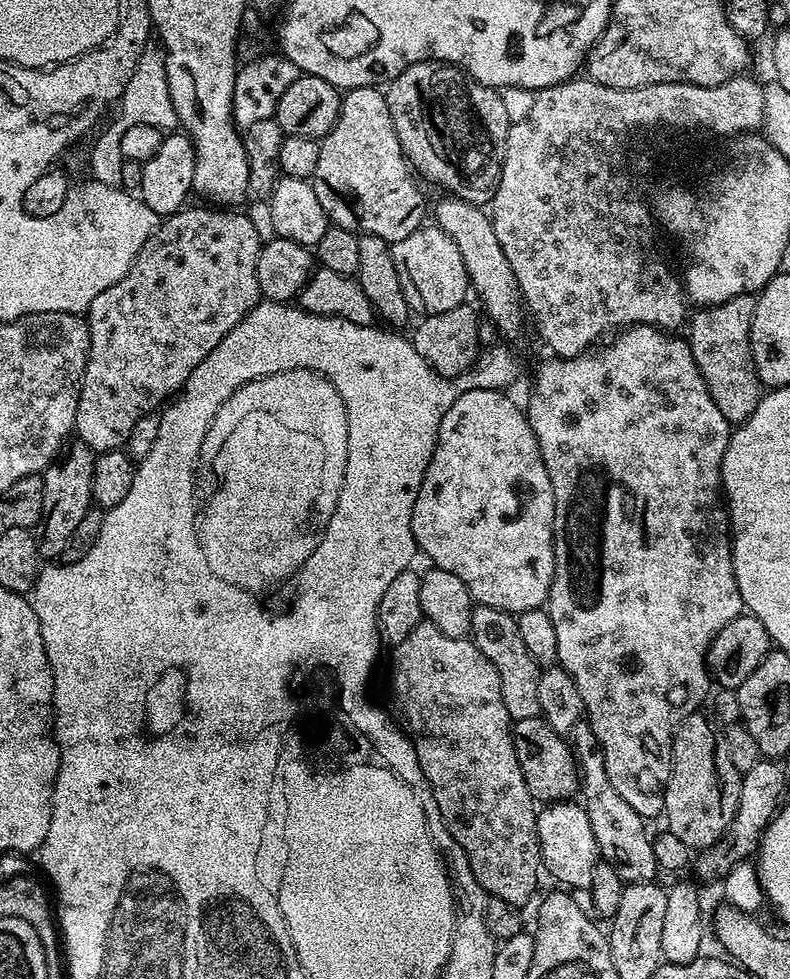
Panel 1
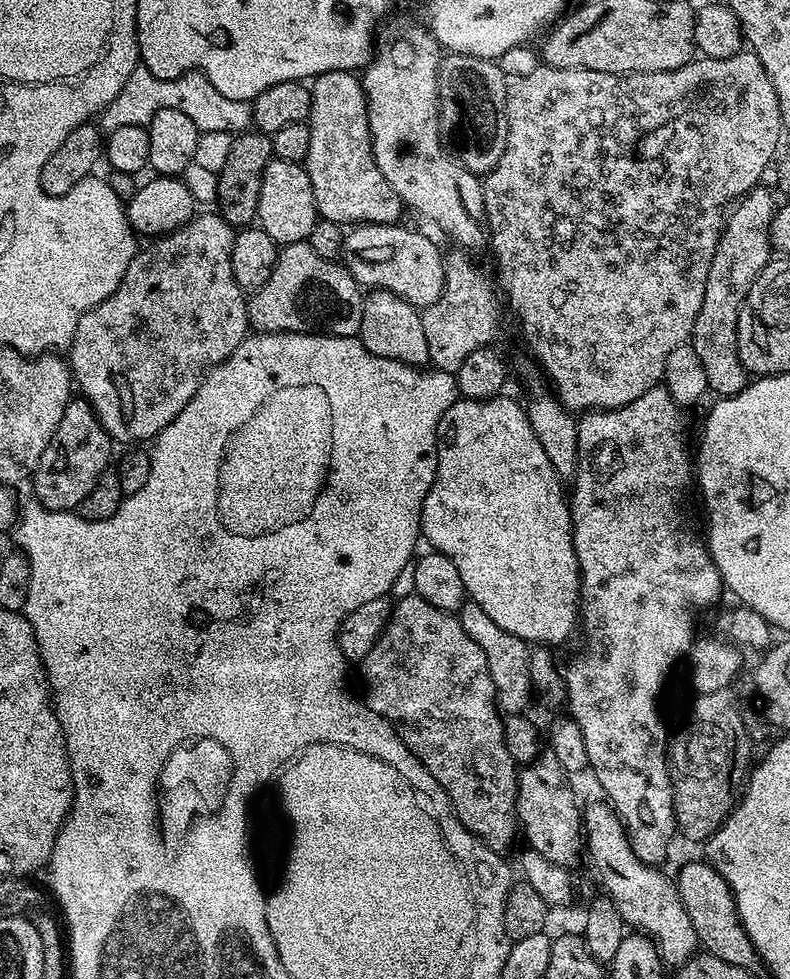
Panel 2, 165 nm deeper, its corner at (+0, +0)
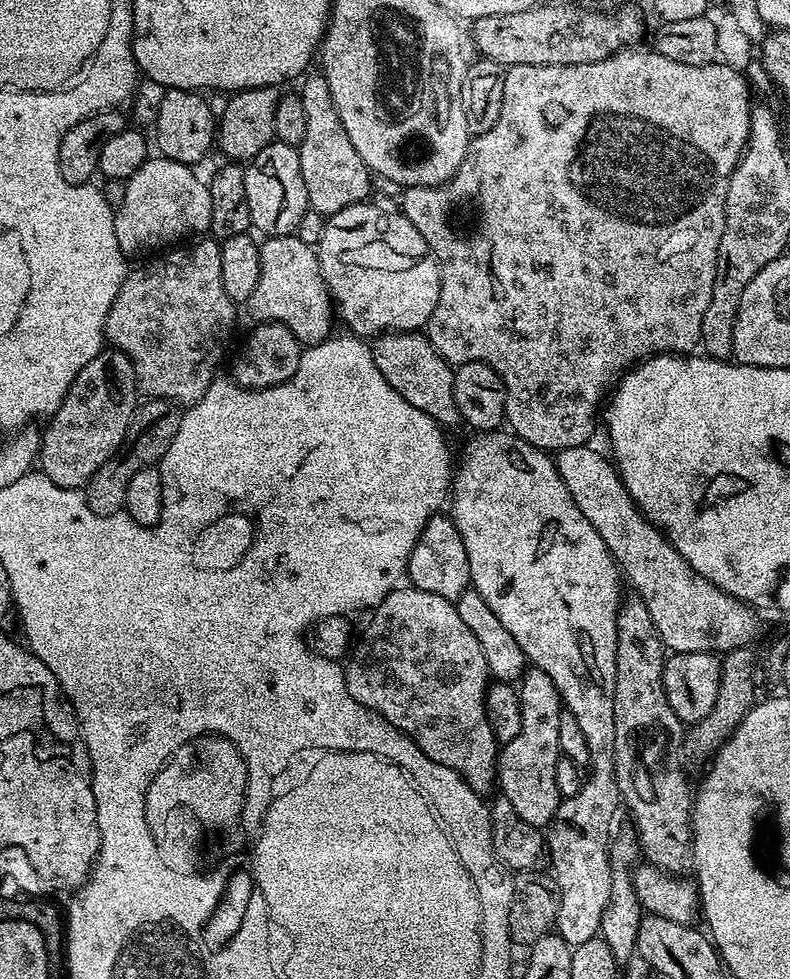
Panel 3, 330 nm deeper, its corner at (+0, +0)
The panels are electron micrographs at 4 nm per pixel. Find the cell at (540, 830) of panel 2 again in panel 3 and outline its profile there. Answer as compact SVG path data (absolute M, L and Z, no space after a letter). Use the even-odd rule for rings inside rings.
M535 666L525 671L518 691L522 706L522 730L518 738L499 749L498 788L502 795L510 798L510 806L514 806L514 814L518 814L522 822L530 822L530 826L543 829L552 823L562 799L554 778L554 770L562 758L558 742L562 701L550 674Z

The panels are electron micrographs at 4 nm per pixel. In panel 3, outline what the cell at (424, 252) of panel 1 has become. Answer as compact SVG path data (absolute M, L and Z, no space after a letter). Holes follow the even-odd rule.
M372 202L338 210L325 219L318 255L328 295L351 335L375 338L386 332L418 332L438 306L440 267L436 255L399 211L383 212Z

